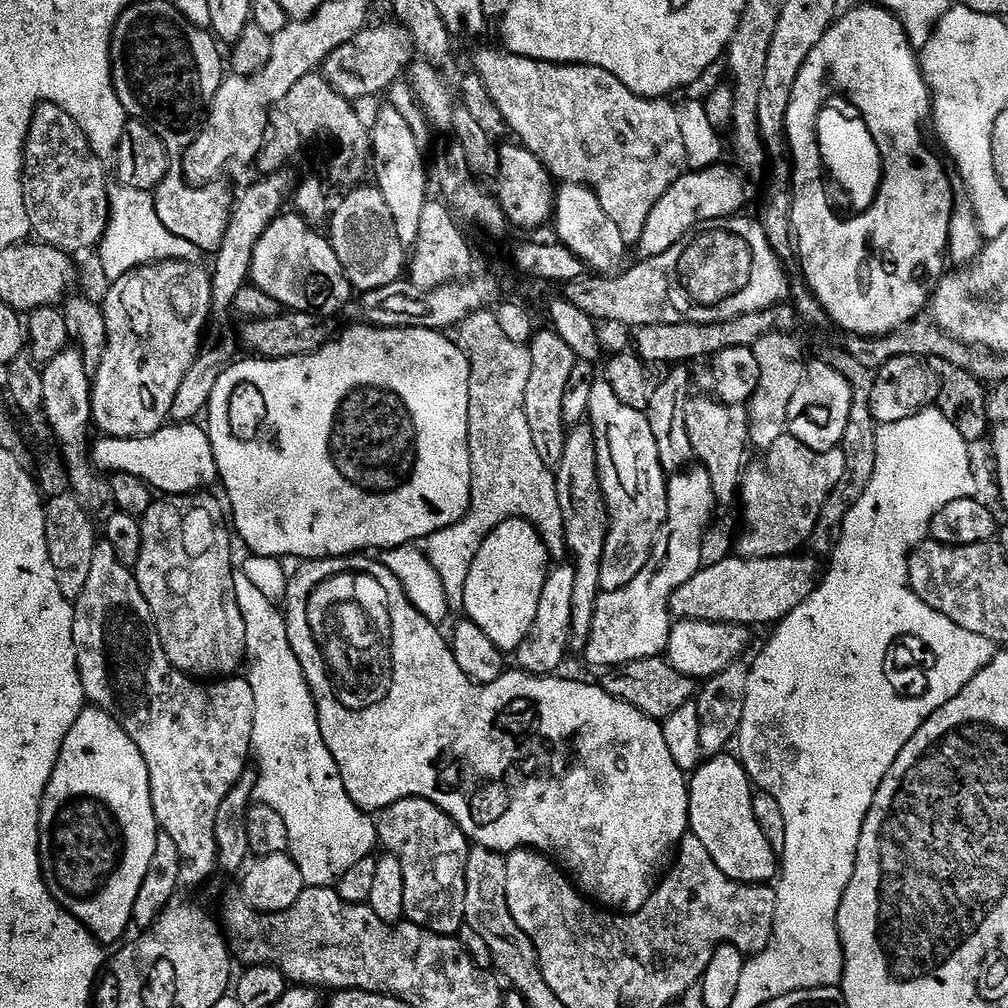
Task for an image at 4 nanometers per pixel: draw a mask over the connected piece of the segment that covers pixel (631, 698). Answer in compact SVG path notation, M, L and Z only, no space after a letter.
M649 656L647 660L635 660L609 668L599 677L600 687L605 688L614 698L634 706L661 722L673 716L682 705L689 703L697 695L698 684L695 679L678 670L660 656Z

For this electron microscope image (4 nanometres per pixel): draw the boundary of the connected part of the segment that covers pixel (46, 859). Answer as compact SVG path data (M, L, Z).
M86 706L64 736L62 750L40 803L40 867L44 869L48 893L105 946L111 946L115 940L123 941L124 931L132 924L134 898L138 898L142 878L146 878L146 870L150 870L157 831L150 774L142 750L134 746L134 738L126 734L112 713Z

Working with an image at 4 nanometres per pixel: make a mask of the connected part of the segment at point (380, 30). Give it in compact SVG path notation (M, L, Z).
M399 22L392 24L380 24L377 28L365 26L360 33L350 42L338 46L325 58L322 65L322 74L330 82L330 86L338 94L342 94L347 100L354 101L367 95L380 96L387 93L397 81L405 75L406 69L413 63L414 47L411 34Z

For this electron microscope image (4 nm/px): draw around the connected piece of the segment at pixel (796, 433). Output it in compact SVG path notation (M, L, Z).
M826 362L809 363L804 370L802 382L798 382L798 390L794 390L794 398L790 398L788 411L787 435L798 438L810 450L825 452L840 447L846 434L846 422L850 420L852 405L852 387L838 370L834 370Z

